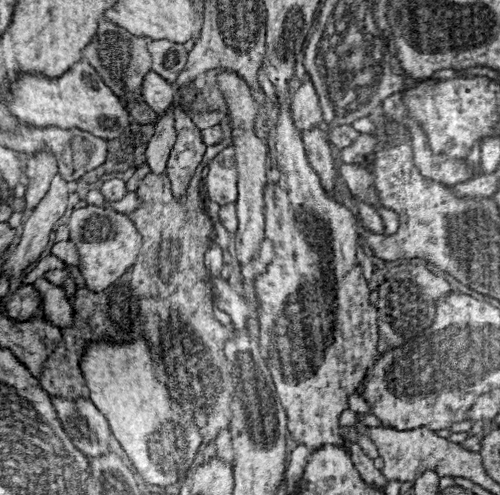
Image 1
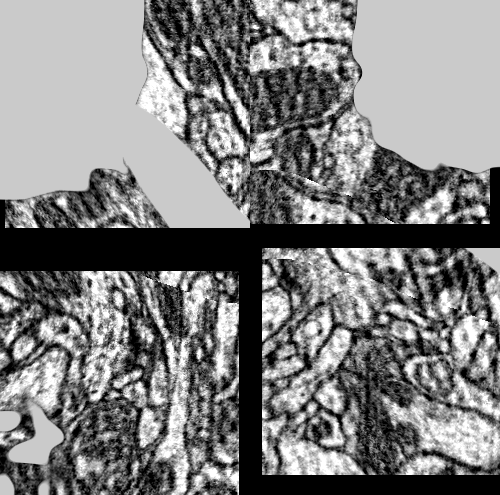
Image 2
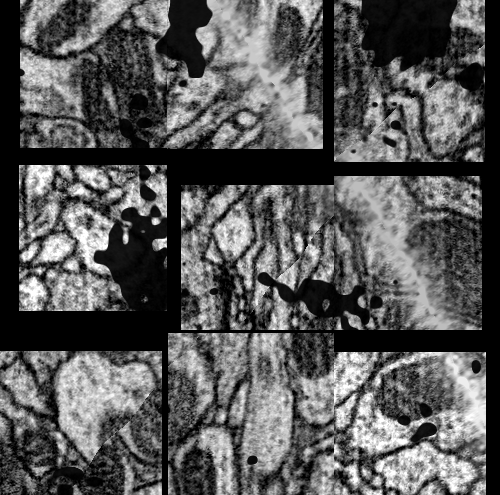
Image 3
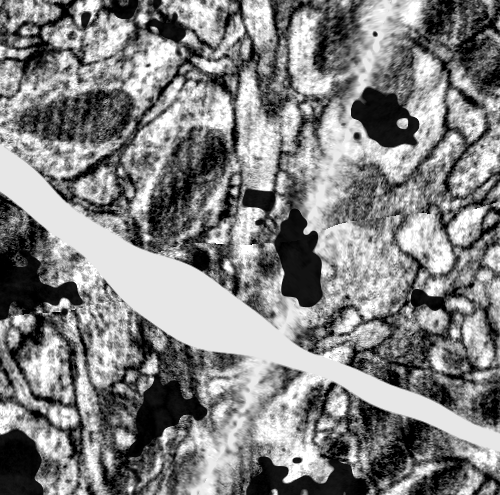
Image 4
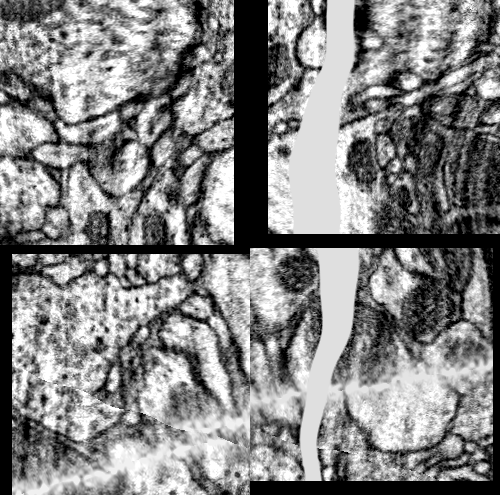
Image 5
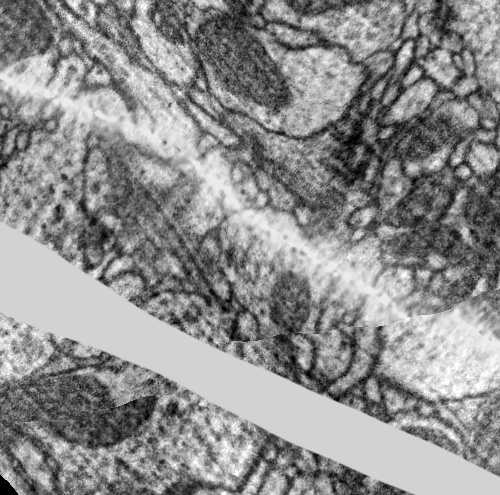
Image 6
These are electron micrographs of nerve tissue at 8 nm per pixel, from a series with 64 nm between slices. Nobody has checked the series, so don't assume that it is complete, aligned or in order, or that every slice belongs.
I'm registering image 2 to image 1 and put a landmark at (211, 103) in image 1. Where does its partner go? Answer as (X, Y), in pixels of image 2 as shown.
(276, 383)

